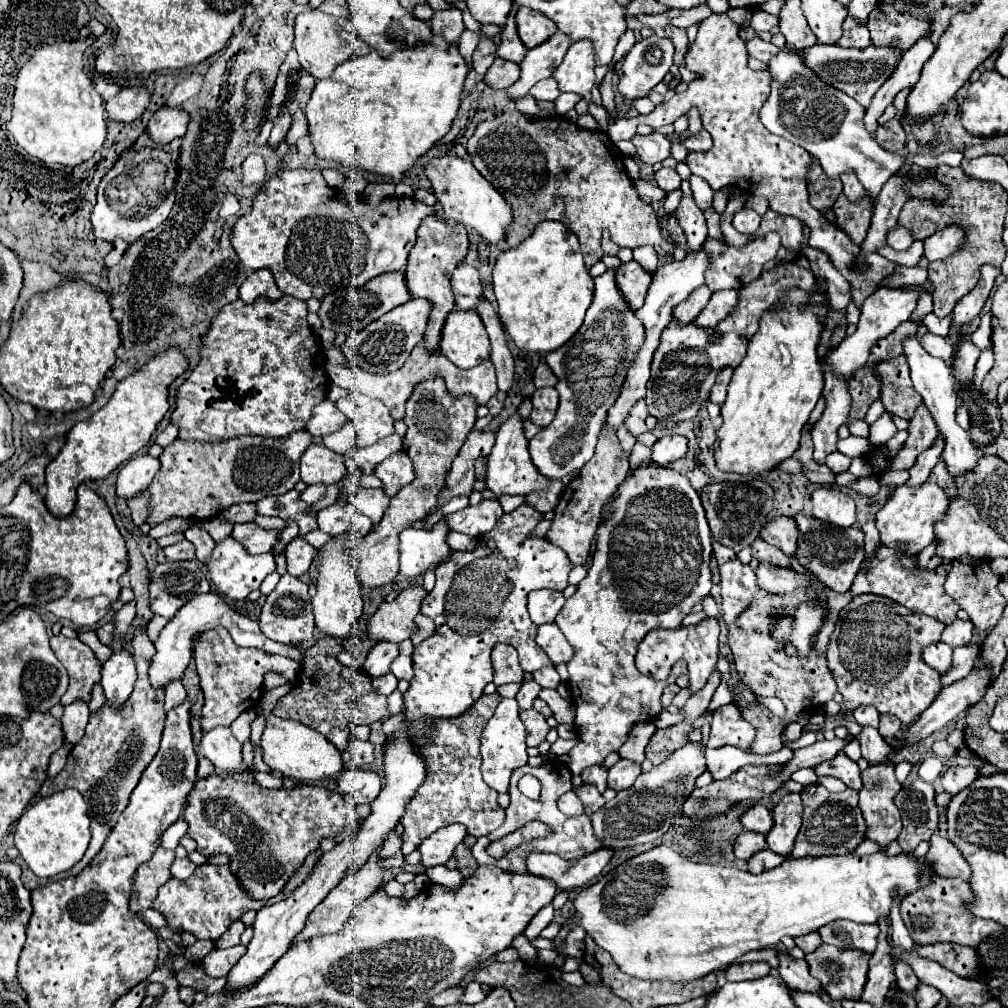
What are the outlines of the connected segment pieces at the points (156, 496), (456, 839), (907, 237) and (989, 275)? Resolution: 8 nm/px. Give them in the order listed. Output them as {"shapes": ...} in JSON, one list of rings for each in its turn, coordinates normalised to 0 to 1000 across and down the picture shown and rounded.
{"shapes":[[[[292,428],[278,436],[238,432],[220,439],[175,436],[159,451],[159,467],[147,483],[149,499],[145,519],[155,523],[169,513],[210,515],[224,503],[240,497],[254,499],[266,491],[280,491],[298,477],[298,453],[308,443],[310,432]]],[[[444,818],[429,826],[425,832],[421,832],[415,838],[415,844],[419,848],[419,858],[421,860],[433,860],[440,858],[448,846],[450,840],[462,830],[462,820],[458,818]]],[[[889,223],[887,227],[881,229],[881,243],[887,247],[887,249],[897,249],[901,247],[905,241],[907,241],[907,235],[903,231],[901,225],[895,225],[895,223]]],[[[974,263],[974,265],[972,265],[972,278],[970,282],[958,295],[954,295],[954,297],[950,299],[950,303],[946,305],[946,311],[944,311],[946,320],[944,320],[944,324],[942,324],[942,334],[944,334],[946,340],[950,338],[950,334],[952,334],[952,330],[954,330],[954,328],[952,328],[952,322],[972,313],[972,309],[974,309],[974,305],[976,305],[982,289],[984,289],[984,285],[986,285],[986,277],[988,277],[992,271],[994,271],[994,269],[992,269],[990,265],[986,265],[986,263]]]]}

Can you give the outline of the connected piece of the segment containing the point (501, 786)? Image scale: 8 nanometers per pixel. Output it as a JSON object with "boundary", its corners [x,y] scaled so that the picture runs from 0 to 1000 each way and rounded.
{"boundary":[[[498,693],[488,709],[488,713],[482,717],[478,725],[478,737],[476,737],[476,749],[478,749],[478,771],[484,781],[488,781],[494,787],[504,787],[506,769],[512,761],[522,759],[524,747],[522,747],[522,723],[520,717],[514,711],[514,697],[512,693]]]}

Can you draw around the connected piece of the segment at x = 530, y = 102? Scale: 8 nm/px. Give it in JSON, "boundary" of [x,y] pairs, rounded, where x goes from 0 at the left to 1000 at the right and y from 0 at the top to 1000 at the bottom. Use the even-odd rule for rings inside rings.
{"boundary":[[[522,96],[522,98],[514,100],[514,102],[512,102],[512,108],[514,108],[516,112],[524,114],[524,116],[532,116],[534,110],[536,110],[534,104],[532,104],[532,98],[530,98],[530,96]]]}

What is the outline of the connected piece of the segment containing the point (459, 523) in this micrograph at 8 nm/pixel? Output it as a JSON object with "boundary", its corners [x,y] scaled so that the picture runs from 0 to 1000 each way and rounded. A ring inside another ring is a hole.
{"boundary":[[[480,495],[474,501],[464,501],[454,509],[446,509],[442,513],[442,521],[446,527],[462,529],[468,533],[476,533],[490,525],[492,517],[500,511],[496,499],[492,495]]]}

